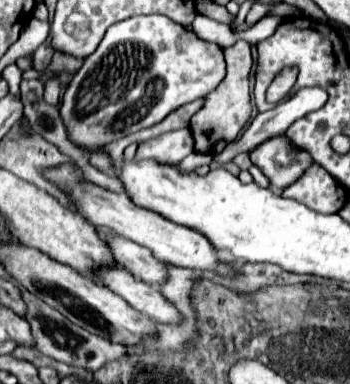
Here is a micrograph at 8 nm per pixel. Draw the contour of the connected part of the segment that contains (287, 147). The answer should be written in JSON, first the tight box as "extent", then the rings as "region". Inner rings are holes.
{"extent":[251,136,313,190],"region":[[[279,136],[257,146],[251,152],[251,162],[269,178],[273,188],[283,190],[313,164],[313,158],[309,152],[295,148],[287,136]]]}

